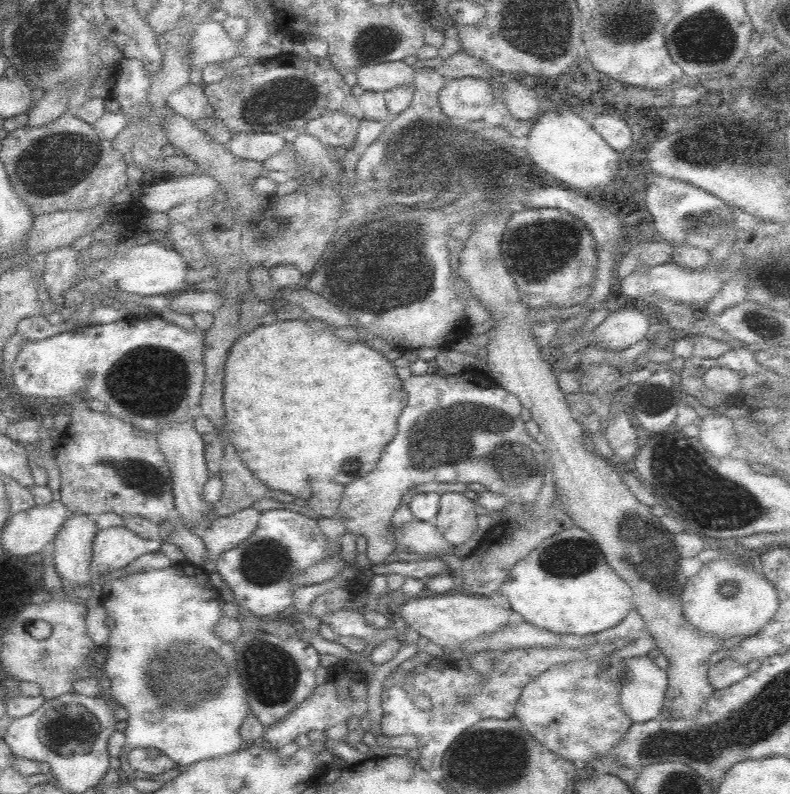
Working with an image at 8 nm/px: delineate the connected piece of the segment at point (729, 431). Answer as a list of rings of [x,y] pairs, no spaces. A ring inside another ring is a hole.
[[[725,411],[707,415],[699,426],[699,441],[717,457],[736,448],[736,427]]]

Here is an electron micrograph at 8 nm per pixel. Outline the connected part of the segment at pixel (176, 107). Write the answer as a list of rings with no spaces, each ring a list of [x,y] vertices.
[[[184,84],[168,96],[167,109],[193,122],[214,115],[214,108],[204,93],[203,85]]]

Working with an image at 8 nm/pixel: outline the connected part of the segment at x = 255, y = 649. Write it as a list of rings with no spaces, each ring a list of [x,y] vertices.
[[[278,615],[274,618],[260,617],[258,628],[242,630],[232,644],[249,712],[263,726],[286,717],[295,706],[312,696],[317,688],[316,670],[321,666],[318,651],[310,641],[300,637],[294,628],[294,620],[280,618],[282,616]]]

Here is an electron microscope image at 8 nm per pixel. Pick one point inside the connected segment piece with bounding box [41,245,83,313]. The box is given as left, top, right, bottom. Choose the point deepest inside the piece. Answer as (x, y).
(60, 271)

